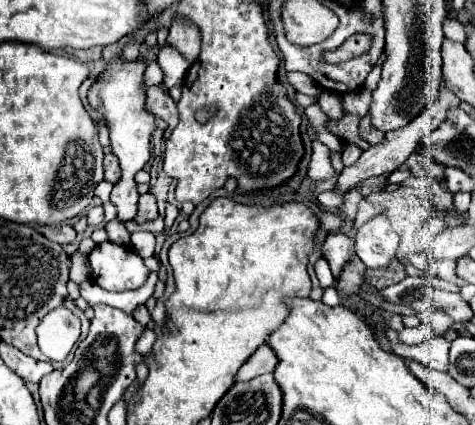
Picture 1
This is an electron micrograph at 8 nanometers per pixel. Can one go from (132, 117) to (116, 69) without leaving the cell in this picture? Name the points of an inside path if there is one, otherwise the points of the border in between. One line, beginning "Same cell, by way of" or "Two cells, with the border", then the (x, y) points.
Same cell, by way of (114, 93)

